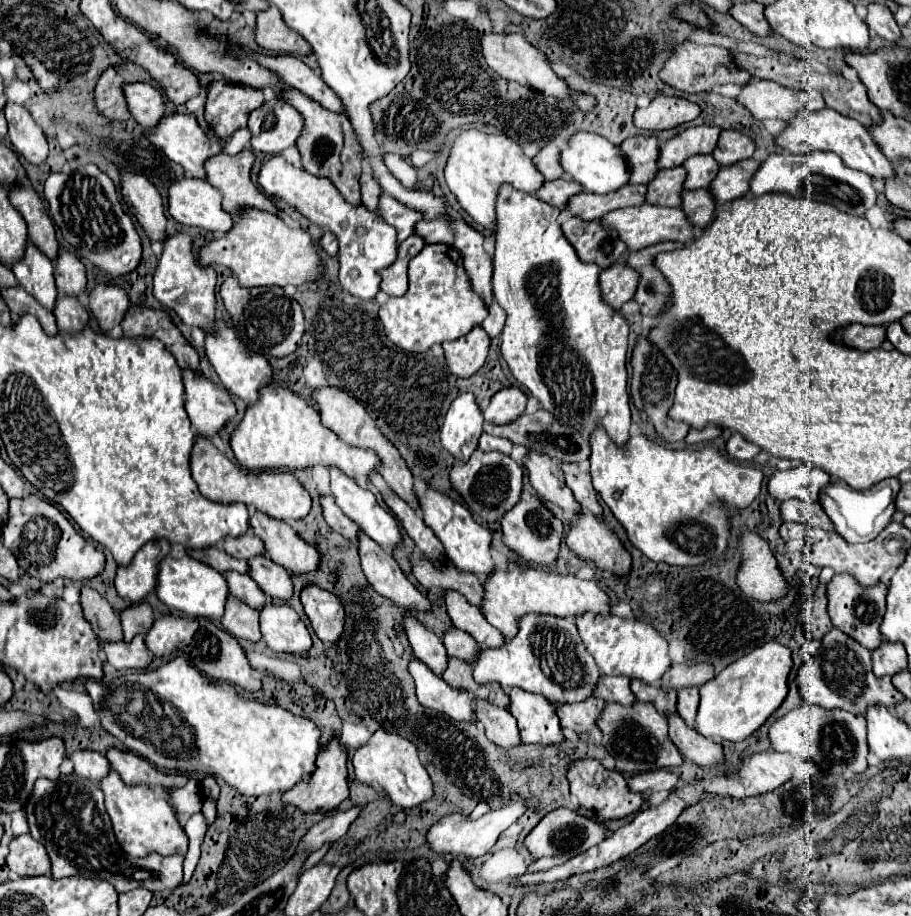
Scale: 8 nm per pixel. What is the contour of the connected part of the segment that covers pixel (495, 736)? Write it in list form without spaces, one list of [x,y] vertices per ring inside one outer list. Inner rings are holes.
[[[475,700],[475,718],[483,724],[485,736],[501,748],[515,748],[521,744],[519,730],[511,712],[501,710],[497,706],[489,706],[489,702]]]

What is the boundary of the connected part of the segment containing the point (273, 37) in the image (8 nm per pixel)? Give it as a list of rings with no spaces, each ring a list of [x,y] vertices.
[[[269,6],[269,10],[257,12],[255,40],[261,48],[271,50],[275,54],[311,54],[311,46],[305,42],[301,34],[285,26],[275,6]]]

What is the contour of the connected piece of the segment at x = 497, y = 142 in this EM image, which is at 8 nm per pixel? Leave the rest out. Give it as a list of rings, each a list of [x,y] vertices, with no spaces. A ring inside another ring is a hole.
[[[469,128],[461,132],[449,152],[445,164],[445,180],[449,190],[457,196],[461,208],[479,224],[493,230],[493,202],[497,196],[497,186],[507,182],[517,190],[535,194],[543,184],[541,174],[531,164],[531,160],[523,154],[519,144],[503,134],[487,134],[477,128]]]

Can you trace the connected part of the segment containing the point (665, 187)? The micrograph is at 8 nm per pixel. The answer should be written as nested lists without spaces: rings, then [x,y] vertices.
[[[681,166],[659,170],[655,178],[647,184],[645,202],[661,206],[677,206],[681,200],[679,192],[683,190],[683,180],[685,180],[685,170]]]

